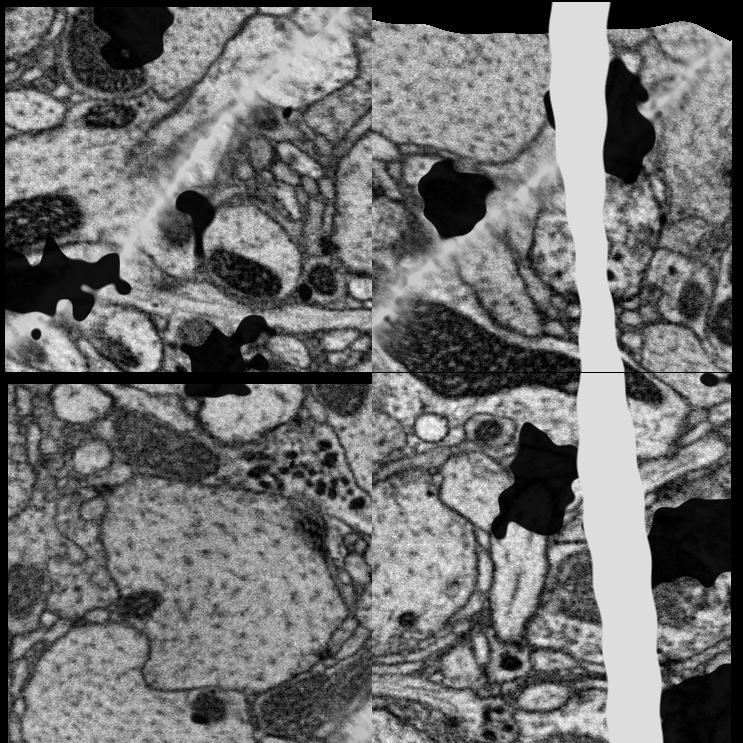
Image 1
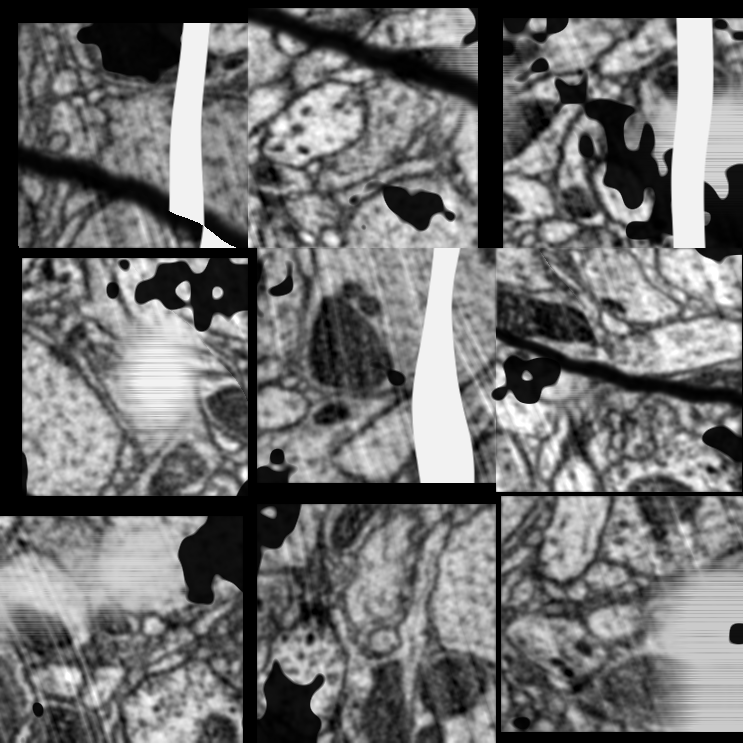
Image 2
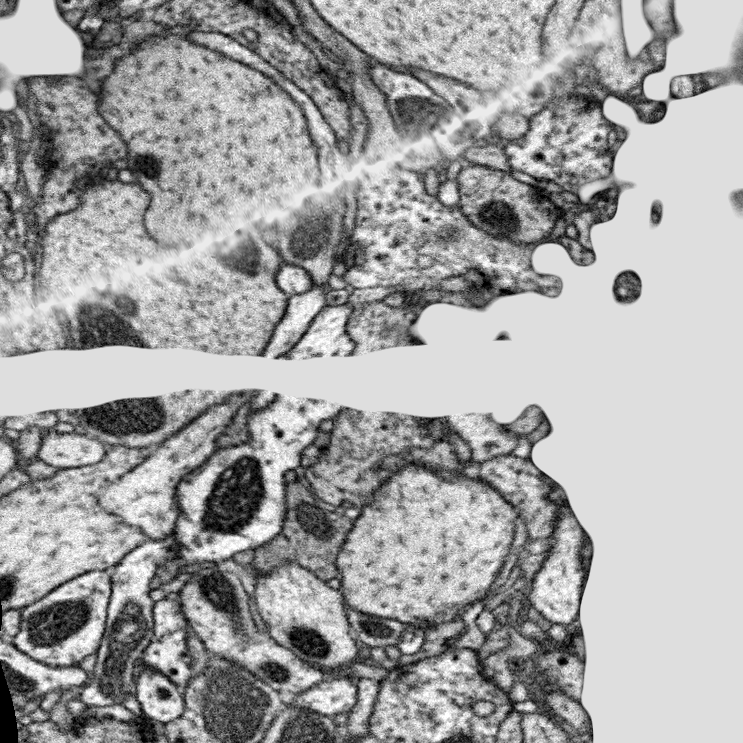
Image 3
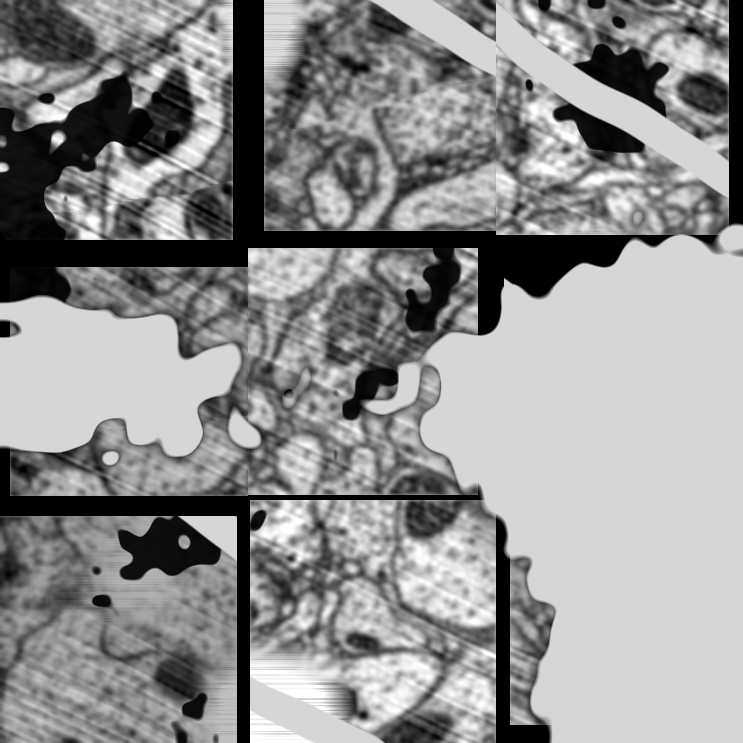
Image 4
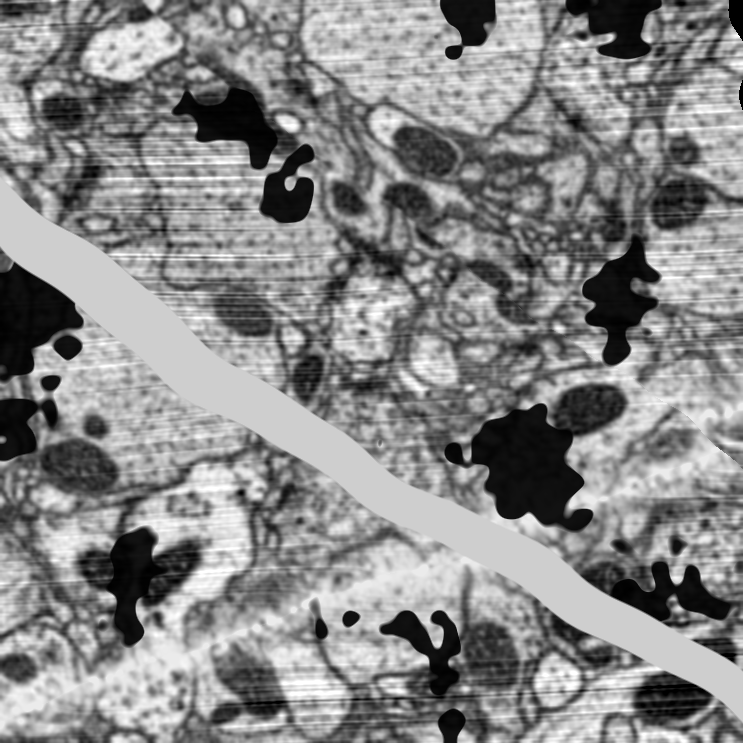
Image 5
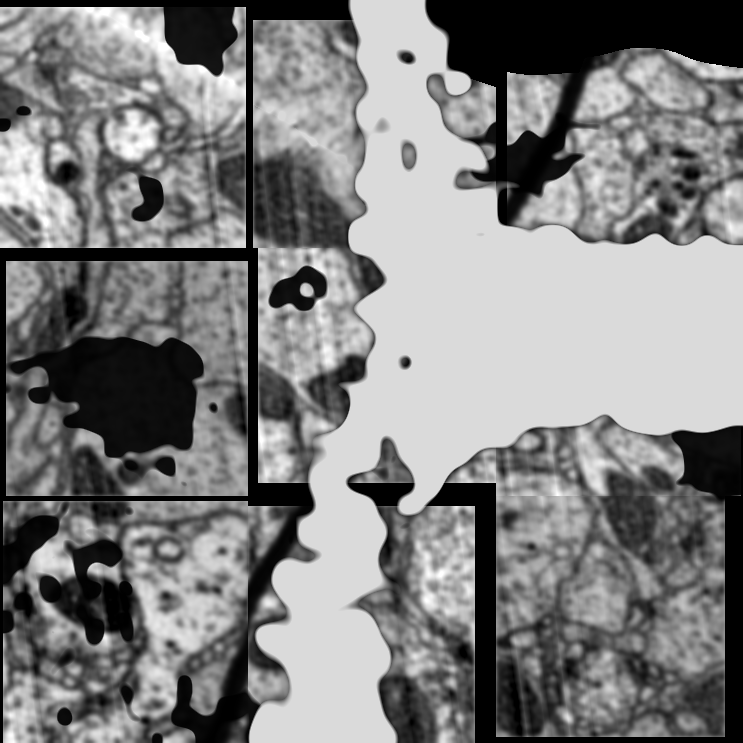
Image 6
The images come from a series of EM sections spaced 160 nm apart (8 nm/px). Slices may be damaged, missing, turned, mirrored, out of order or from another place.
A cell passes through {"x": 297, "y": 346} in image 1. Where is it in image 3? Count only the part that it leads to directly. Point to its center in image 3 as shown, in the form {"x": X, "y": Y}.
{"x": 213, "y": 603}

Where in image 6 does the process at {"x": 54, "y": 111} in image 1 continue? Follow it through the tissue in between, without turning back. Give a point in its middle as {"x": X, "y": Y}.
{"x": 83, "y": 529}

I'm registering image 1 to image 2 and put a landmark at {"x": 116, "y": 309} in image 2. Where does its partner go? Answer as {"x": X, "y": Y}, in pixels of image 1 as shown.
{"x": 345, "y": 487}

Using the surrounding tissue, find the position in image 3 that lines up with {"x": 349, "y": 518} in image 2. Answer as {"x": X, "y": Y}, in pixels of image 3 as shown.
{"x": 565, "y": 0}

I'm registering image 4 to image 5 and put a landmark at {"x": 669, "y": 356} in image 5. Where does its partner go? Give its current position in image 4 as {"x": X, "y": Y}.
{"x": 430, "y": 678}

